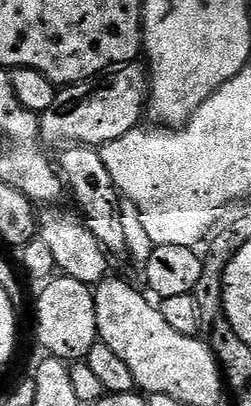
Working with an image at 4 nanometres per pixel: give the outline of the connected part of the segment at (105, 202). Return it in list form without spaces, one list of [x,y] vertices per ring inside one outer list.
[[[68,145],[61,151],[64,152],[60,155],[60,163],[58,159],[58,171],[70,195],[76,198],[75,206],[79,214],[109,256],[116,257],[122,254],[128,247],[128,231],[124,228],[124,219],[120,216],[119,209],[116,208],[118,192],[114,185],[114,177],[110,177],[99,150],[87,145]]]

